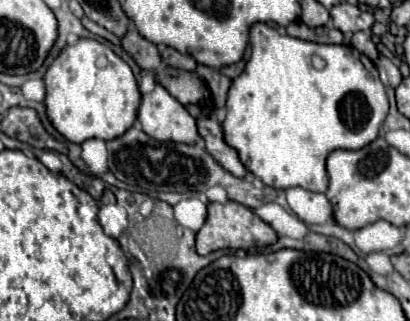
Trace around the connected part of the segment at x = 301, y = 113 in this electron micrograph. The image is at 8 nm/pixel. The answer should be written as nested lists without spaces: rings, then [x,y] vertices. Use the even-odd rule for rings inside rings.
[[[266,23],[252,25],[250,47],[252,55],[228,91],[226,119],[222,123],[226,143],[238,151],[240,161],[248,167],[248,171],[262,179],[266,185],[276,189],[302,187],[308,191],[324,193],[328,187],[326,157],[336,149],[362,149],[364,145],[372,143],[388,115],[388,97],[374,63],[370,61],[368,73],[364,55],[350,45],[318,45],[294,39],[280,35]],[[312,53],[318,53],[326,61],[324,69],[312,67]]]

